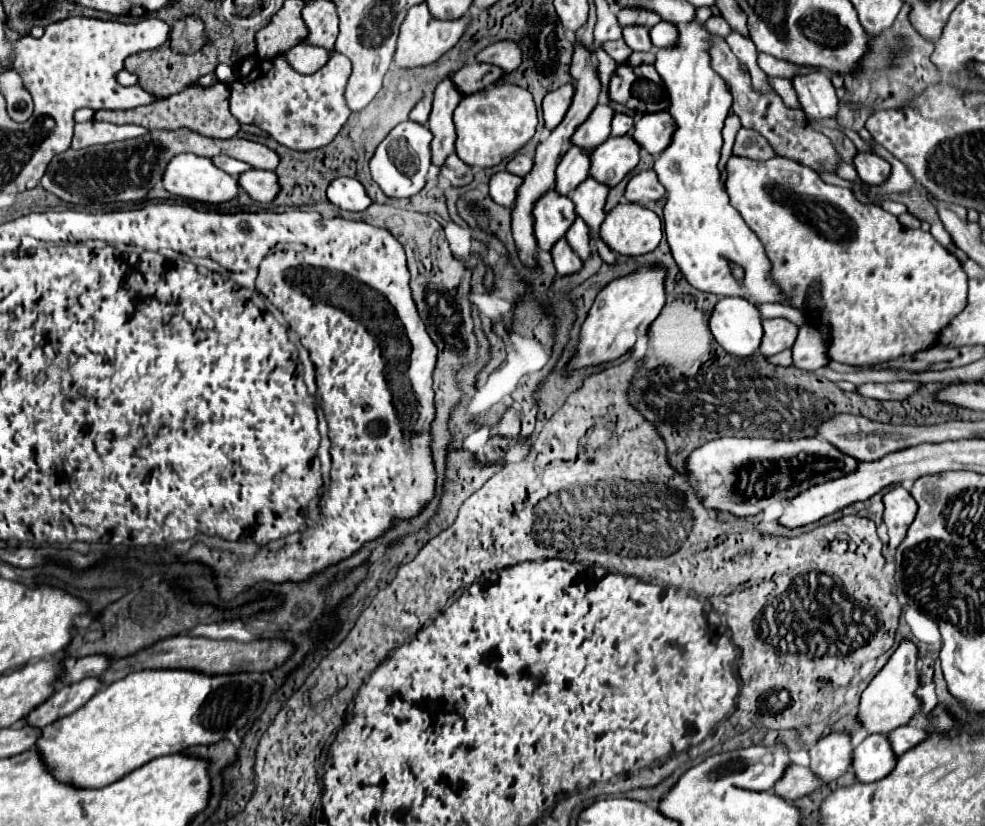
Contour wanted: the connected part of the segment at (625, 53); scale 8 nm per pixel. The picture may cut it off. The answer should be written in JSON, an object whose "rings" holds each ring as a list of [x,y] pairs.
{"rings":[[[619,39],[619,41],[609,41],[609,43],[603,45],[603,49],[605,49],[617,63],[625,63],[625,59],[629,59],[629,53],[633,53],[633,51],[629,51],[629,45],[627,45],[623,39]]]}

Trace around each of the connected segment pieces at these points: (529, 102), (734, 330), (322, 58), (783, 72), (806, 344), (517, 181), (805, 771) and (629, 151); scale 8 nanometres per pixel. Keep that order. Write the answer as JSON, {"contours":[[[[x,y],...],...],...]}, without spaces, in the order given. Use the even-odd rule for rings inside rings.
{"contours":[[[[491,83],[477,93],[465,95],[453,119],[457,127],[457,155],[473,167],[493,167],[515,155],[535,135],[537,109],[527,89],[513,83]]],[[[741,297],[721,299],[711,315],[709,329],[715,341],[731,355],[753,355],[763,339],[763,325],[759,311]]],[[[297,45],[297,47],[291,47],[291,51],[287,53],[287,59],[299,73],[308,75],[317,71],[321,65],[325,65],[327,51],[321,47]]],[[[757,53],[757,65],[771,77],[785,77],[785,79],[793,79],[797,75],[807,75],[807,73],[815,73],[817,69],[813,65],[795,65],[783,59],[773,59],[771,55],[765,53]]],[[[802,326],[793,345],[793,365],[805,371],[817,371],[825,365],[825,343],[821,339],[821,333],[811,327]]],[[[507,171],[495,173],[495,175],[491,177],[491,181],[489,181],[489,185],[491,185],[489,195],[491,195],[491,199],[493,199],[495,203],[503,205],[503,207],[511,207],[513,201],[515,201],[515,191],[517,191],[517,187],[521,185],[521,181],[523,181],[521,177],[511,175],[511,173],[507,173]]],[[[793,763],[787,767],[785,775],[773,787],[773,791],[787,801],[795,801],[805,795],[811,795],[813,791],[817,791],[821,787],[825,787],[825,783],[821,783],[821,779],[817,779],[809,767],[801,767],[801,765]]],[[[631,135],[609,137],[591,153],[589,175],[599,183],[615,187],[639,163],[639,145]]]]}

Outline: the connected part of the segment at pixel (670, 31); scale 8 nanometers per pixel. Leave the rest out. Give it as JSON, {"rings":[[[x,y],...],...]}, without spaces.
{"rings":[[[657,23],[651,27],[651,41],[658,48],[673,47],[678,42],[679,32],[675,23]]]}

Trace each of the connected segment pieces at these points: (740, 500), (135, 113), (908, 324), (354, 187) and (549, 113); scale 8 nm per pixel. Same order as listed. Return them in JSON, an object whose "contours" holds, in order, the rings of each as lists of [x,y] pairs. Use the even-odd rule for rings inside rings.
{"contours":[[[[721,437],[695,449],[687,459],[687,467],[697,479],[695,489],[703,497],[705,507],[711,511],[729,511],[737,517],[753,517],[773,501],[795,497],[813,485],[853,473],[857,459],[819,437],[787,441]]],[[[217,82],[213,87],[187,87],[181,93],[175,93],[167,99],[161,99],[151,105],[143,105],[127,111],[97,111],[95,119],[97,121],[109,121],[115,125],[123,123],[135,123],[145,129],[179,129],[179,127],[189,127],[201,135],[207,137],[221,137],[229,139],[235,137],[241,129],[241,123],[233,119],[229,113],[230,88],[223,82]]],[[[731,155],[729,161],[725,163],[727,179],[725,179],[725,189],[731,199],[731,205],[741,213],[743,221],[747,227],[759,237],[767,251],[767,259],[771,261],[771,277],[777,283],[777,287],[787,295],[787,305],[793,309],[801,309],[809,321],[817,321],[817,325],[825,327],[829,331],[829,337],[833,337],[833,345],[829,341],[829,357],[839,363],[849,363],[849,365],[877,365],[877,363],[887,363],[897,357],[911,357],[921,351],[933,349],[939,345],[939,337],[945,325],[957,317],[967,303],[967,273],[963,271],[963,265],[955,255],[951,255],[945,247],[941,247],[929,231],[923,229],[903,229],[897,221],[895,215],[883,211],[879,205],[865,205],[859,203],[849,189],[827,185],[821,181],[821,177],[815,171],[809,171],[809,167],[801,167],[799,163],[793,163],[791,159],[785,157],[775,157],[769,161],[751,161],[745,157]]],[[[337,177],[327,189],[327,197],[343,211],[365,211],[371,205],[365,187],[353,177]]],[[[573,83],[559,87],[557,91],[551,91],[543,99],[543,119],[545,119],[545,129],[553,131],[565,117],[573,97]]]]}

